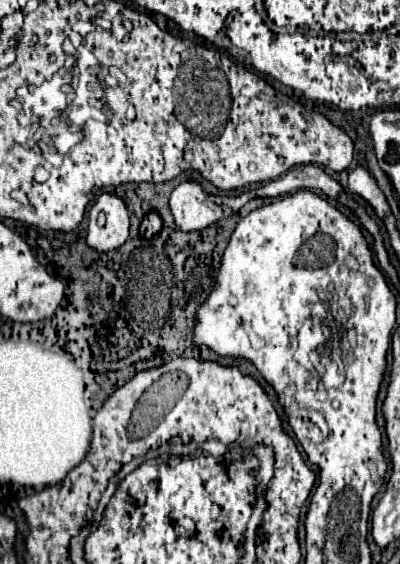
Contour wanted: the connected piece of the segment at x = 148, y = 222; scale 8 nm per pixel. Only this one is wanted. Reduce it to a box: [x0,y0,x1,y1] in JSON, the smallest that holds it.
[139,212,163,238]

